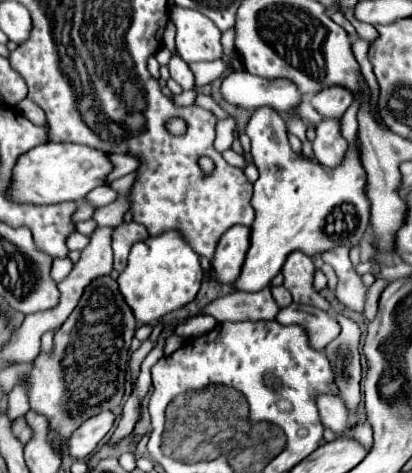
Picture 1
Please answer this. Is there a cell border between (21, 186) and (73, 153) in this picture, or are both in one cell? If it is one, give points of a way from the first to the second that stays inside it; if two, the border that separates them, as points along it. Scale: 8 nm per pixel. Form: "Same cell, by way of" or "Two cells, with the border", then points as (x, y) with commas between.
Same cell, by way of (33, 181)

